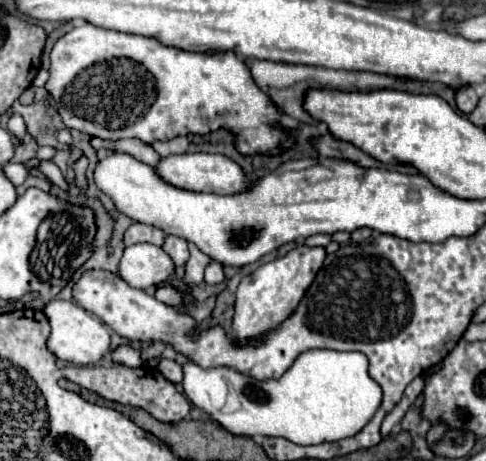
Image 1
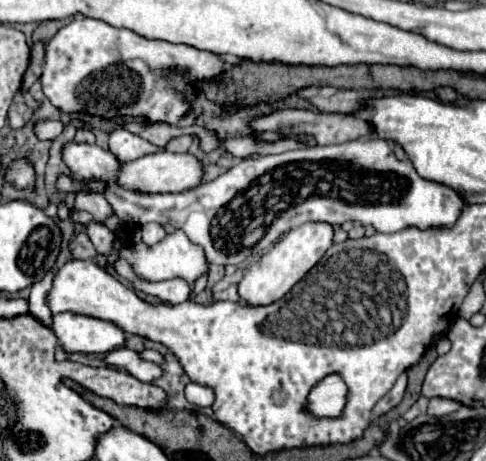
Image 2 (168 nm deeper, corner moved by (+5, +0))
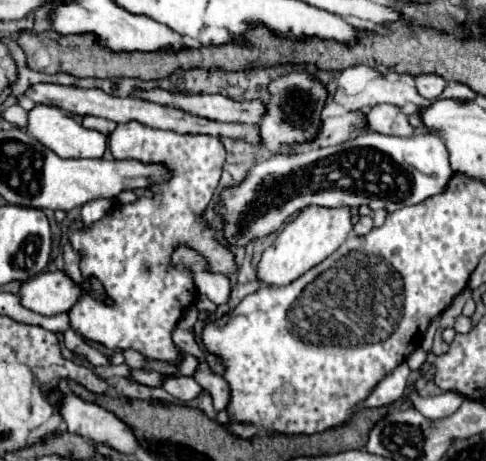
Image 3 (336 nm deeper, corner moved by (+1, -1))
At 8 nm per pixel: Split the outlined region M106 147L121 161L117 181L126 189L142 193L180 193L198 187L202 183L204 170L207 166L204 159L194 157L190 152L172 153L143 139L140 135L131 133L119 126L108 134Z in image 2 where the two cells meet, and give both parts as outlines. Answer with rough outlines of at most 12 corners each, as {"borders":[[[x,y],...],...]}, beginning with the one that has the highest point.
{"borders":[[[121,126],[105,145],[121,162],[159,151]],[[165,148],[121,162],[117,181],[142,193],[201,185],[204,159]]]}

